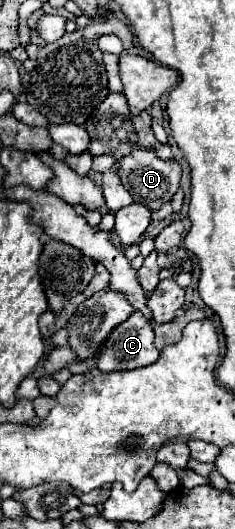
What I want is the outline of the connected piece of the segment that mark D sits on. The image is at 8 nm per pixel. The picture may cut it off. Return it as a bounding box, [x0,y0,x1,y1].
[119,149,181,211]

